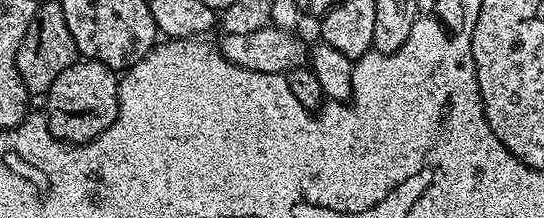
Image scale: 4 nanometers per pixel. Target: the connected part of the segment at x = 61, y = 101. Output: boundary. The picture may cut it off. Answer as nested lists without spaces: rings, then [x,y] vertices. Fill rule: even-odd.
[[[81,58],[58,73],[54,85],[46,93],[48,99],[48,128],[56,139],[63,143],[89,143],[102,132],[110,129],[118,117],[120,85],[117,72],[93,59]]]

